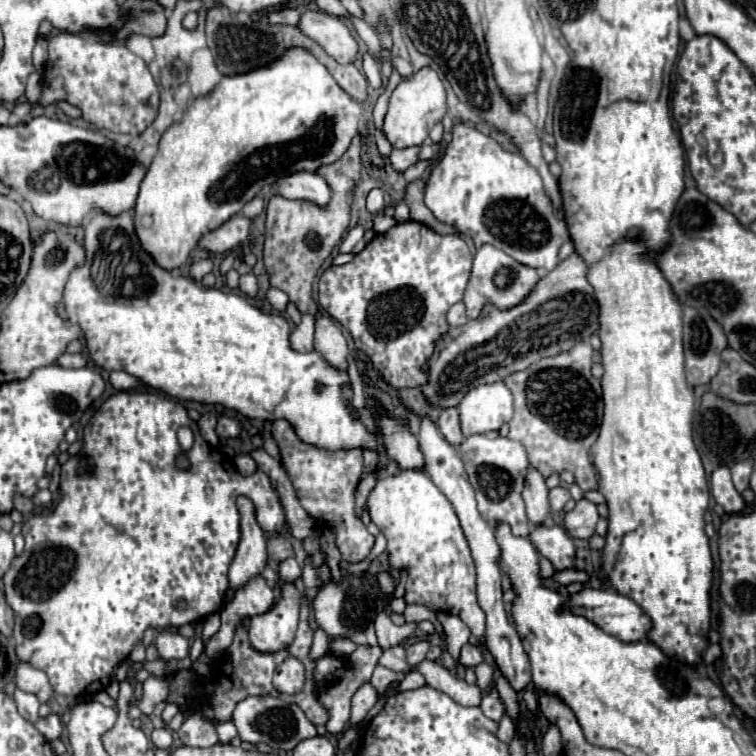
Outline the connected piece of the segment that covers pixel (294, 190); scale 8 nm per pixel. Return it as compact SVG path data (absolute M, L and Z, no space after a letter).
M299 171L287 177L281 177L277 181L277 193L287 199L309 199L321 207L329 203L329 197L331 197L331 191L325 179L309 171Z

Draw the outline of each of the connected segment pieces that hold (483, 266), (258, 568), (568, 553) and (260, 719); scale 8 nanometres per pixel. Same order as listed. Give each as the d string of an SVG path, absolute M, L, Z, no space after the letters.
M483 245L477 249L471 275L473 279L469 279L463 295L463 303L467 307L469 319L475 319L481 313L481 307L487 299L497 307L513 307L513 303L521 303L523 295L527 295L533 289L533 283L537 283L539 279L535 269L517 263L515 259L511 259L509 255L505 255L501 249L493 245Z
M237 497L237 509L241 515L241 539L229 567L229 583L233 589L245 585L251 577L259 575L267 563L267 539L255 519L253 501L247 497Z
M545 523L537 525L531 535L531 543L535 549L551 561L555 569L573 569L575 567L575 545L563 527Z
M265 695L265 697L247 697L245 701L241 701L235 711L233 711L233 723L239 729L239 737L245 743L265 743L269 745L273 751L293 751L293 747L297 743L301 743L303 739L315 737L315 725L309 723L309 719L305 717L305 713L295 705L295 703L287 703L283 699Z

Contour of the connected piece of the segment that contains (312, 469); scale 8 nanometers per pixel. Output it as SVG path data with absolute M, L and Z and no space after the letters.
M287 419L273 421L273 437L279 443L283 467L295 487L295 493L303 509L319 525L327 525L335 533L335 543L345 561L353 561L353 563L363 561L375 543L375 537L367 531L363 521L355 515L355 489L363 473L361 447L329 451L329 449L303 443Z

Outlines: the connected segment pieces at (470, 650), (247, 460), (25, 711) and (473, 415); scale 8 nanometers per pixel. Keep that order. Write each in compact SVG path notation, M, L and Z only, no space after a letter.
M463 645L463 649L461 649L461 657L459 657L459 661L465 665L465 667L477 667L479 663L483 663L483 655L481 655L481 651L475 647L475 645Z
M237 455L235 457L235 467L241 475L253 475L257 471L257 463L249 455Z
M15 689L13 693L15 697L15 703L19 707L19 713L29 721L29 723L37 723L39 719L39 699L33 695L33 693L25 693L21 689Z
M503 381L473 387L459 403L459 417L465 437L497 431L513 417L513 395Z

